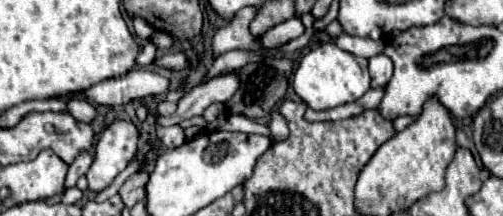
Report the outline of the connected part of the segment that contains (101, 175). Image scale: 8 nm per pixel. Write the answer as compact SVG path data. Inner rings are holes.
M113 121L95 145L95 161L87 173L89 189L99 193L133 161L137 151L137 129L131 121Z

